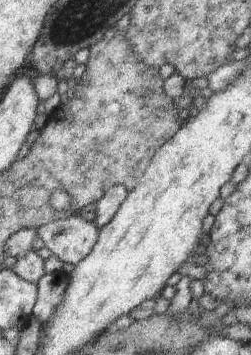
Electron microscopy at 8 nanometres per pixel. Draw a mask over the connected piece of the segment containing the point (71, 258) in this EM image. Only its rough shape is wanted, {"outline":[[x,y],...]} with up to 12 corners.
{"outline":[[80,214],[36,228],[51,254],[74,266],[99,228]]}

